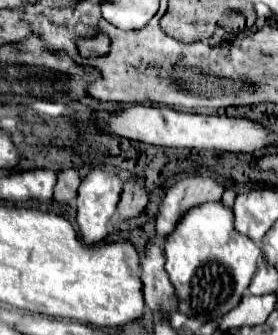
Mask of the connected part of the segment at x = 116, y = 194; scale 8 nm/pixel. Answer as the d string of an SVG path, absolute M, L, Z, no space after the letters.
M92 170L78 188L78 228L84 244L100 244L108 238L108 222L120 202L122 182L104 170Z

